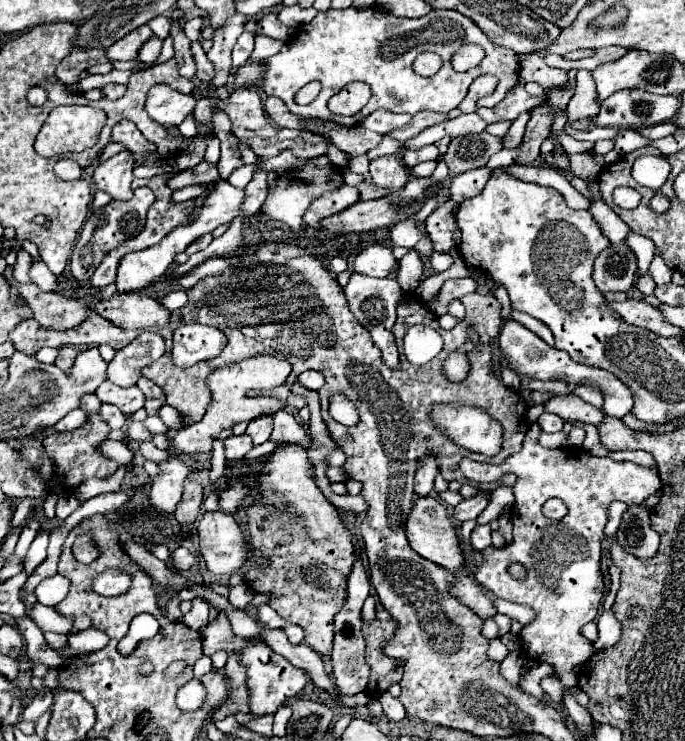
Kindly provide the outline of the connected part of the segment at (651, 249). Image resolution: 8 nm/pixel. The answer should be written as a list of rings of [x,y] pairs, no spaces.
[[[632,232],[632,234],[628,236],[626,244],[632,248],[632,252],[634,252],[636,258],[638,258],[638,274],[636,274],[636,276],[638,276],[638,278],[646,276],[646,274],[648,274],[648,266],[650,266],[654,254],[656,254],[654,242],[650,242],[648,238],[638,236],[638,234]]]

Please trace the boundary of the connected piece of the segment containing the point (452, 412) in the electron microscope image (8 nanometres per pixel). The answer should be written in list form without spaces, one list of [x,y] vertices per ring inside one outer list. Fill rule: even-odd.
[[[438,406],[432,410],[432,418],[446,436],[466,450],[494,456],[502,448],[502,426],[477,406]]]

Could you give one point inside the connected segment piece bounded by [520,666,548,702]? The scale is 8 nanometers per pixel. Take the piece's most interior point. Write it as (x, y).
(530, 683)

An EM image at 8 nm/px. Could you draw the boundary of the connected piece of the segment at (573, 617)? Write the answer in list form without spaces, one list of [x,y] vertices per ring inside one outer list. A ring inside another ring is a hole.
[[[532,424],[522,450],[508,456],[502,464],[476,462],[464,456],[460,460],[460,470],[472,482],[497,481],[506,473],[516,474],[518,478],[513,487],[515,502],[510,512],[513,542],[504,548],[486,548],[486,562],[476,572],[476,578],[496,596],[530,606],[536,612],[536,620],[522,626],[522,652],[540,662],[556,666],[562,684],[568,688],[576,686],[576,674],[572,674],[572,668],[576,664],[584,664],[594,654],[592,642],[586,640],[580,630],[584,624],[596,618],[600,600],[604,596],[600,542],[608,522],[608,506],[614,500],[642,504],[660,488],[660,478],[656,470],[642,468],[634,462],[598,458],[582,448],[542,448],[538,444],[538,434],[540,426]],[[548,498],[560,498],[568,506],[568,514],[562,520],[542,516],[542,504]],[[506,560],[524,564],[528,570],[526,580],[520,582],[510,578],[506,574]]]

